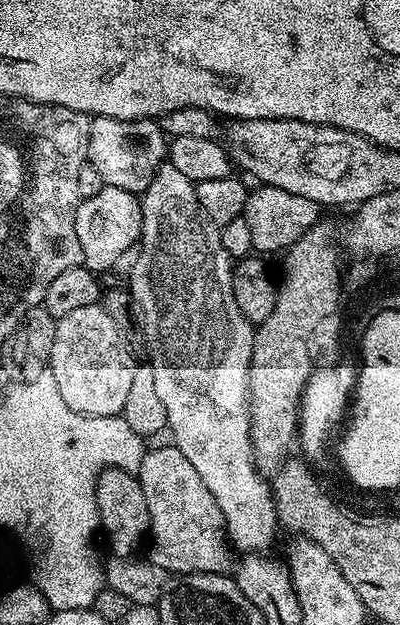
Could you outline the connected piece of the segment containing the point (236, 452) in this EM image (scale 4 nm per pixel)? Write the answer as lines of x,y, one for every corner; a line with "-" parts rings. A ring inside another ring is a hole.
169,160
160,165
159,171
156,172
149,184
149,188
145,188
145,192
141,195
141,201
143,203
143,236
141,249
137,256
137,264
133,264
129,275
129,281
131,281
129,289
138,313
139,310
143,313
143,331
141,334
145,339
145,346
149,354
151,350
149,364
155,373
157,392
165,404
167,430
169,435
171,434
170,441
181,452
181,456
185,456
185,460
189,460
189,464
193,464
193,468
197,468
197,476
201,476
201,480
205,480
205,488
209,488
209,492
213,492
213,500
217,500
217,508
221,508
221,516
227,525
227,537
232,547
236,551
243,550
244,555
270,551
271,541
275,538
275,530
280,529
279,517
275,511
275,495
272,483
260,474
255,466
255,453
251,451
251,404
249,401
251,385
249,384
249,376
251,375
251,357
255,347
256,327
243,315
241,308
237,308
237,300
233,296
233,280
231,279
233,259
227,255
225,248
221,248
220,227
215,226
213,220
209,220
209,216
205,216
205,212
199,209
195,183
190,182
182,172
177,172
177,168
173,168
173,164

